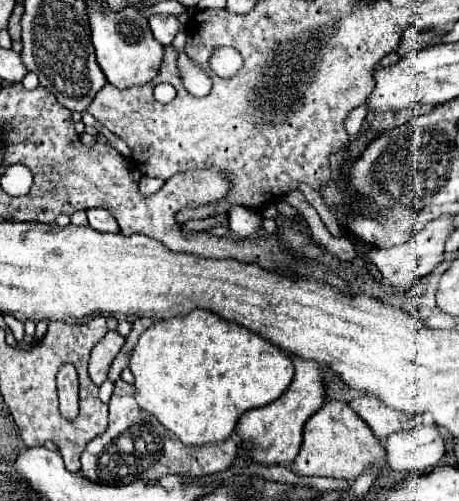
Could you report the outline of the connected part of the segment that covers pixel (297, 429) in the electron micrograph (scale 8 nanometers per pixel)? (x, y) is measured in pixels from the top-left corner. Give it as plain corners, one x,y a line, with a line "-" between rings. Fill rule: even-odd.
289,354
295,366
295,376
289,388
285,390
283,396
279,396
275,402
263,406
263,408
253,408
245,412
239,418
237,424
237,434
243,442
251,442
255,448
251,452
253,462
259,464
291,464
301,448
303,440
303,426
309,416
313,416
325,402
325,384
323,384
323,366
313,360
303,360
299,356

